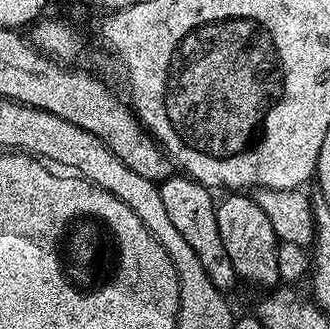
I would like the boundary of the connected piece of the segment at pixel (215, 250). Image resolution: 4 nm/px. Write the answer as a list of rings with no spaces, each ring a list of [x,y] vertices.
[[[186,175],[168,177],[160,182],[159,190],[161,191],[161,203],[164,204],[173,227],[177,228],[177,231],[189,243],[189,247],[196,252],[197,260],[201,263],[201,267],[205,267],[205,275],[209,275],[213,287],[230,291],[234,285],[237,285],[237,278],[233,271],[233,262],[229,259],[219,234],[215,211],[217,205],[215,199],[211,197],[212,192]]]

